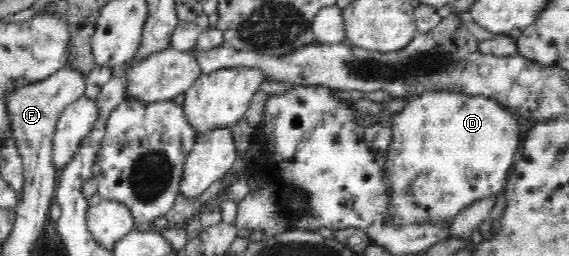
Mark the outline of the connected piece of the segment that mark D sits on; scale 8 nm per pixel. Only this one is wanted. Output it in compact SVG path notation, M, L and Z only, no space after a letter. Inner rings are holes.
M431 93L427 96L411 98L404 110L394 116L394 123L391 128L393 130L393 141L387 151L391 158L389 182L395 188L395 201L398 204L398 222L415 222L439 218L453 219L455 215L458 215L465 208L469 208L471 204L479 202L479 199L494 198L503 193L514 169L515 154L521 148L521 130L519 130L517 118L509 111L503 109L501 105L495 103L495 101L483 100L483 97L467 97L459 94L455 96L455 93Z

